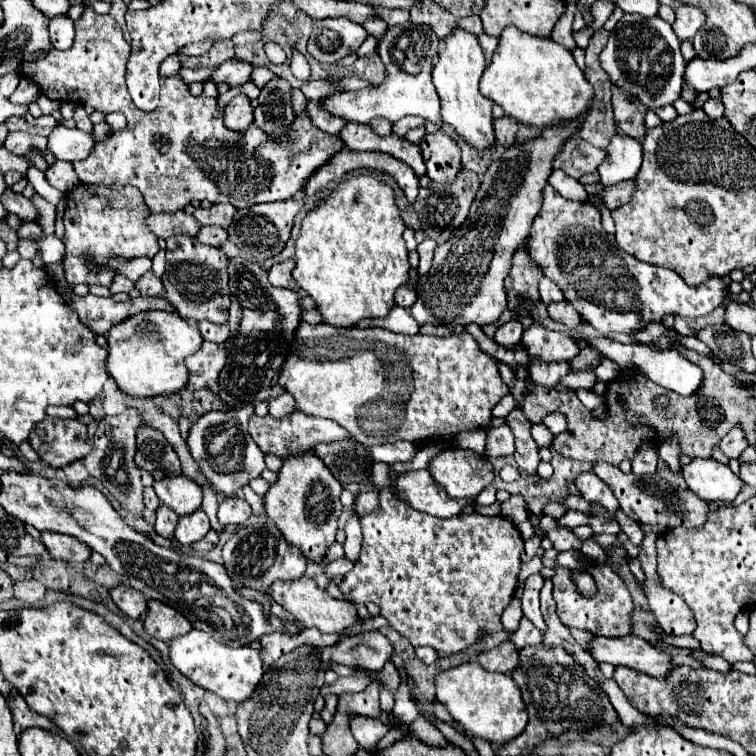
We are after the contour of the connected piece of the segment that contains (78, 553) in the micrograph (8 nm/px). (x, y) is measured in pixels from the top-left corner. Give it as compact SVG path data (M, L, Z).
M42 532L42 542L52 558L60 558L66 562L84 562L92 554L92 550L82 540L76 540L68 534Z

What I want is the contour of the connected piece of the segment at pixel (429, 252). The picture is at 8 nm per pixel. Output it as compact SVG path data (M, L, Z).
M426 236L423 242L418 245L419 265L417 272L420 276L427 274L430 270L436 246L436 242L430 236Z

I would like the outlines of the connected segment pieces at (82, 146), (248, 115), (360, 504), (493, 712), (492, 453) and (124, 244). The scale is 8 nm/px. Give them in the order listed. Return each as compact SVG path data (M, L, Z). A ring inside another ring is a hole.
M56 126L48 136L48 148L56 154L56 160L84 160L86 156L90 156L94 144L94 136L78 128Z
M244 94L234 96L224 110L224 120L228 128L234 128L234 130L248 128L254 122L254 108L250 104L250 98Z
M364 492L356 498L356 512L358 516L364 516L366 512L372 512L378 506L378 492Z
M466 662L436 674L434 682L438 702L450 710L454 720L458 720L468 734L484 738L492 744L504 744L522 734L528 722L528 714L522 692L514 684L512 676L502 672L488 672L478 662Z
M502 424L498 428L490 428L486 438L486 458L498 458L498 456L510 456L514 452L514 434L510 432L508 424Z
M78 184L74 190L66 194L66 210L64 210L64 278L68 284L100 284L110 288L116 270L106 268L106 262L112 258L122 260L134 260L140 256L154 258L160 250L158 238L150 232L146 218L150 216L150 210L146 208L142 200L142 192L134 186L104 186L104 184ZM82 254L92 256L102 270L90 272L82 260Z

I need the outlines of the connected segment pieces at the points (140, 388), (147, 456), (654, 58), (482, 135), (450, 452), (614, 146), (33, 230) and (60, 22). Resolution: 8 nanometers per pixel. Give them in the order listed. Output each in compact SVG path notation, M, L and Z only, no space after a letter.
M140 312L110 330L106 370L118 388L132 396L152 398L172 394L186 386L188 368L184 358L198 352L202 342L198 326L182 320L178 312Z
M140 426L136 432L136 464L148 472L160 468L168 474L180 474L180 460L164 434L150 426Z
M624 14L610 32L610 40L600 54L600 62L618 88L634 94L650 110L678 100L686 64L672 26L660 16L638 18L636 14Z
M454 30L446 38L446 46L444 46L444 50L440 50L440 60L432 72L434 86L442 98L440 114L442 114L444 124L454 128L454 132L464 142L468 142L472 148L476 148L480 152L490 150L496 144L496 136L494 136L494 128L492 128L492 122L494 122L492 102L488 98L484 98L478 90L478 82L482 78L484 68L486 68L484 54L482 54L482 48L480 48L476 36L468 34L466 30Z
M446 448L436 454L428 464L428 472L452 498L474 498L494 480L492 464L462 448Z
M614 134L606 148L606 158L598 166L602 186L632 180L642 164L642 144L626 134Z
M22 222L20 228L16 230L20 238L28 238L28 240L34 240L42 234L42 228L36 224L36 222Z
M56 16L50 20L50 42L56 50L66 50L74 40L74 20L68 16Z

